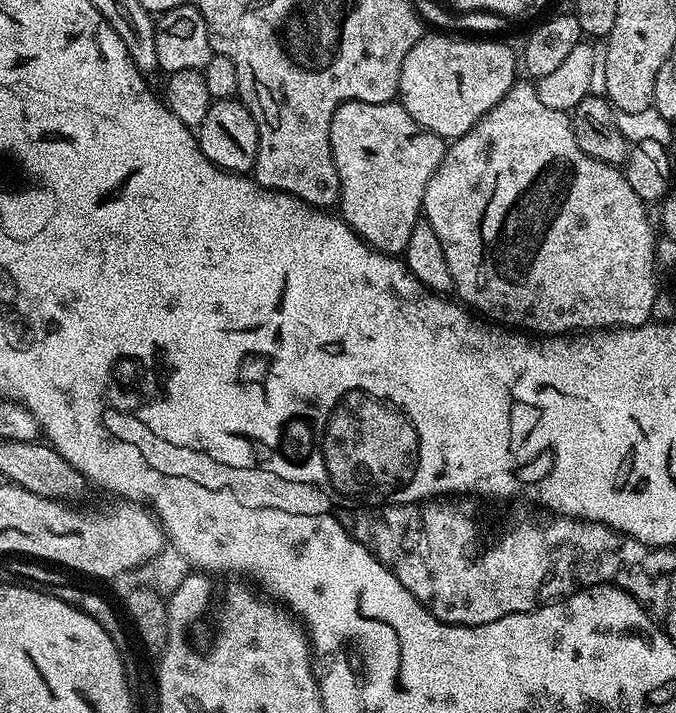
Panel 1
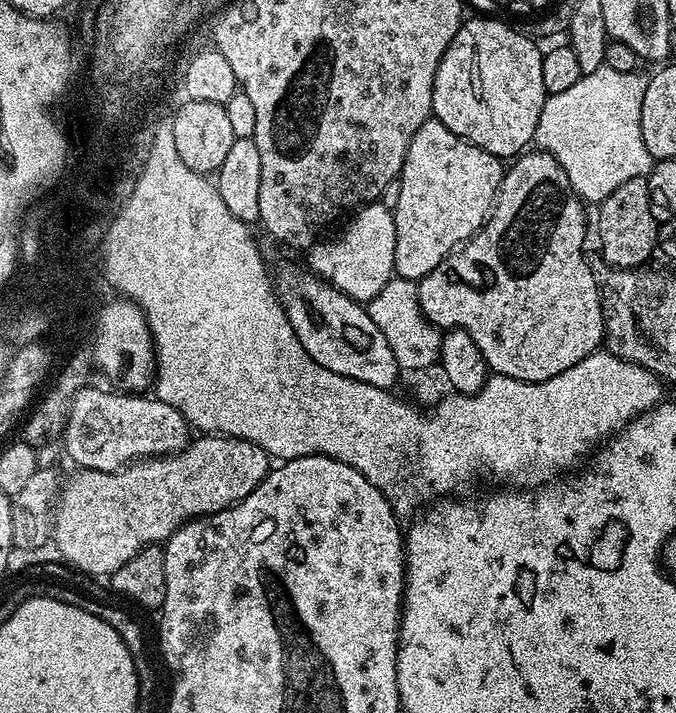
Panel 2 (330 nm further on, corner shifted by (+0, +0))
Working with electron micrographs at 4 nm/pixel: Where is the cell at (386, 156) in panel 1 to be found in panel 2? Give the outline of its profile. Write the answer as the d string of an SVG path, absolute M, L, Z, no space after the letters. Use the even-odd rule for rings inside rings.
M430 118L417 130L406 150L404 165L398 177L400 189L396 192L396 204L392 208L396 245L394 246L395 275L402 279L419 282L438 262L456 251L468 241L474 233L484 227L496 196L500 193L500 184L504 181L506 164L503 159L473 144L467 144L458 134L446 130L442 122Z

